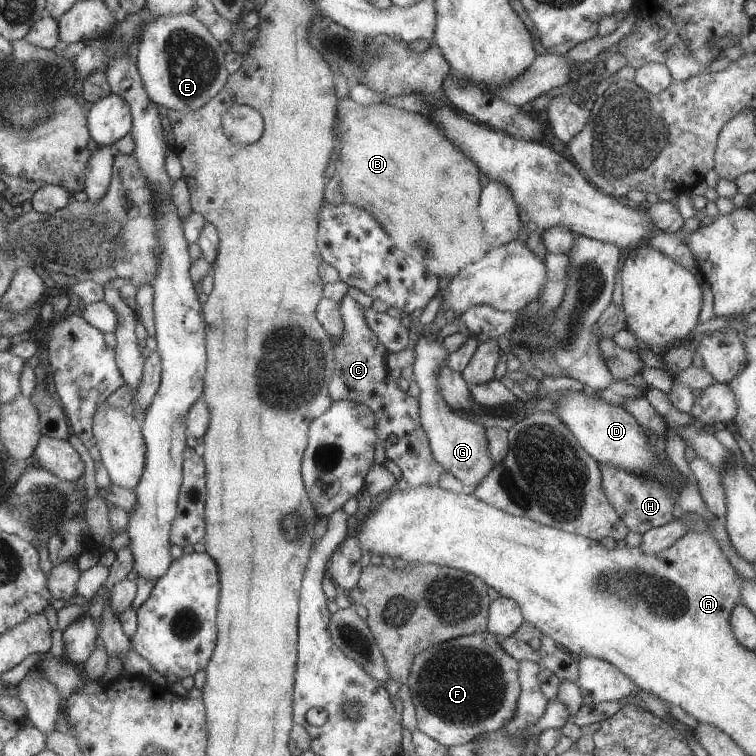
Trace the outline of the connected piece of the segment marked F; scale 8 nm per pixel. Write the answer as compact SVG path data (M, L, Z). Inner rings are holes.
M476 633L438 643L421 652L410 670L407 684L417 710L417 729L448 748L472 743L476 737L501 729L514 716L521 693L519 662L502 648L495 634Z

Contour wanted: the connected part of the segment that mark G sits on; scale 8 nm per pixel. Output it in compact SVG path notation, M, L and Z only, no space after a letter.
M429 323L420 328L415 345L415 362L412 365L413 377L420 388L418 399L420 418L426 431L433 457L470 490L474 490L494 468L484 425L472 421L464 414L455 411L445 400L439 385L439 374L447 364L449 350L444 346L436 332L441 330L436 324Z

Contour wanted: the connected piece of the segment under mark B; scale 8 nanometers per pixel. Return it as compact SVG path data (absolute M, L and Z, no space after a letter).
M351 97L337 100L337 119L334 125L335 147L334 168L339 175L341 182L341 193L343 202L357 206L359 209L369 212L376 219L376 222L387 232L394 245L403 250L416 262L423 264L428 272L442 277L455 277L461 270L481 259L492 247L485 241L483 233L483 222L479 215L479 200L481 197L482 184L480 184L480 170L461 150L458 150L453 143L442 134L442 131L428 117L420 113L405 111L404 109L386 104L361 105Z

